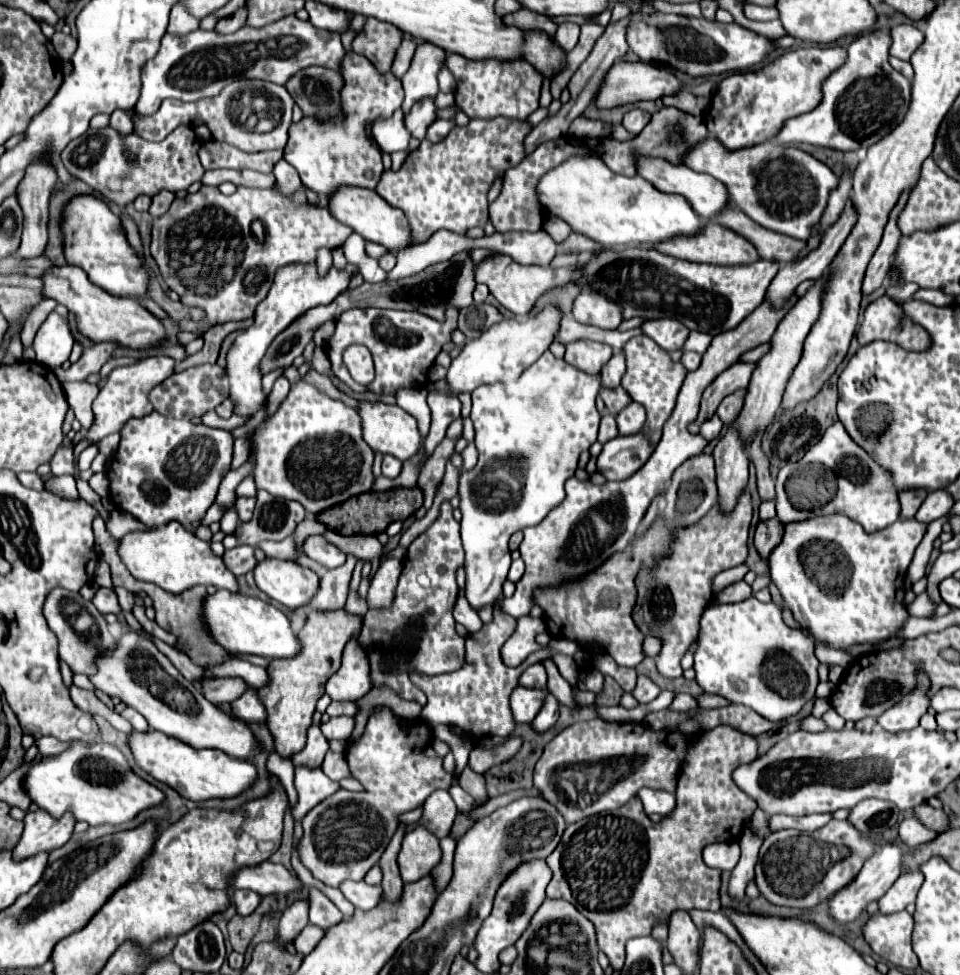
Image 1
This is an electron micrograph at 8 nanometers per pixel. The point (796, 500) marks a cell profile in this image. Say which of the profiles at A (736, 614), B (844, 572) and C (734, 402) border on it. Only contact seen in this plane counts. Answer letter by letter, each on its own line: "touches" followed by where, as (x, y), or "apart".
A: apart
B: touches (849, 519)
C: apart

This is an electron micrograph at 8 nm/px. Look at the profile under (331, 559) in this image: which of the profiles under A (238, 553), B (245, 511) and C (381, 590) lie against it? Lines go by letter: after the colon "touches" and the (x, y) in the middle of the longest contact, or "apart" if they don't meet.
A: apart
B: apart
C: apart

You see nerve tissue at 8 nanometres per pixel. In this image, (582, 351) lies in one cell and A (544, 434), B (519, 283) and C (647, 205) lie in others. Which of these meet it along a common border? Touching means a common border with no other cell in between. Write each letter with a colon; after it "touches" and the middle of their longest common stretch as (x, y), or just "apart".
A: touches (579, 370)
B: apart
C: apart

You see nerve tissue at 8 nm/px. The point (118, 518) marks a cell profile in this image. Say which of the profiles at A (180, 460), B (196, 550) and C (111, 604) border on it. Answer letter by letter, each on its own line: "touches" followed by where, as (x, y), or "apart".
A: touches (134, 517)
B: touches (135, 531)
C: apart

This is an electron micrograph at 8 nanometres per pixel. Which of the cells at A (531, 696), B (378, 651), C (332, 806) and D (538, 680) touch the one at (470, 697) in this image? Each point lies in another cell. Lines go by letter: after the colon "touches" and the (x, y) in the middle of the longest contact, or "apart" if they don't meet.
A: touches (511, 708)
B: touches (448, 671)
C: touches (425, 723)
D: touches (525, 668)

